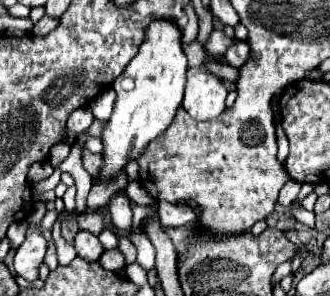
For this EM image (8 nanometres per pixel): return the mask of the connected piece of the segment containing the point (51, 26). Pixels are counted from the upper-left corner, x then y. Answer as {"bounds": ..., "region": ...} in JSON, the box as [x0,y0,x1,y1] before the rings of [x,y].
{"bounds":[33,16,59,36],"region":[[[43,16],[35,26],[33,26],[33,34],[35,36],[47,36],[51,30],[55,30],[59,26],[59,18],[51,18],[51,16]]]}

